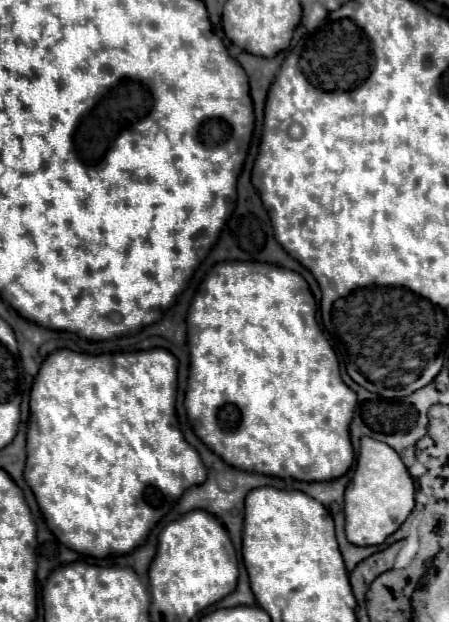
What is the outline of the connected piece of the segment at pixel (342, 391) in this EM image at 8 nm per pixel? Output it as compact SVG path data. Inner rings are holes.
M224 261L214 265L207 274L210 277L204 279L197 291L190 309L188 309L188 347L190 347L190 375L188 375L188 389L186 389L186 413L190 425L194 427L196 435L216 453L220 455L228 465L262 473L262 475L276 475L276 477L290 477L298 481L330 481L340 475L344 475L352 461L352 445L348 435L348 425L354 413L356 405L356 393L348 389L340 377L338 359L322 335L318 323L316 323L316 303L308 289L308 283L294 271L272 265L272 263L260 263L260 261Z

